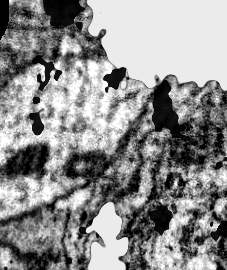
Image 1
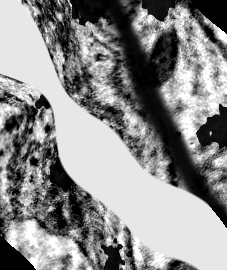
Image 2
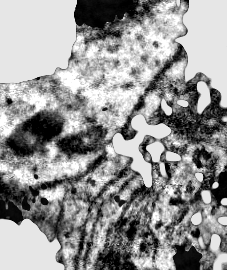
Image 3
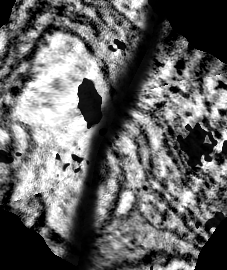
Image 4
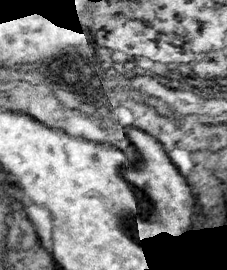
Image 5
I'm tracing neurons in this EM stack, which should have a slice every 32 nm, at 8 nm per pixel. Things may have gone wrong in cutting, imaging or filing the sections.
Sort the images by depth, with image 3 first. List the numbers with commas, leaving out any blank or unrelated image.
3, 5, 4, 2, 1

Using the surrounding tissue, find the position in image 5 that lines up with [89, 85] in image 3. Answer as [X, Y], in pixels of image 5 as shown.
[76, 188]

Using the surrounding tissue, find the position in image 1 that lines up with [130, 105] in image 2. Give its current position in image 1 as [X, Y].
[147, 167]

